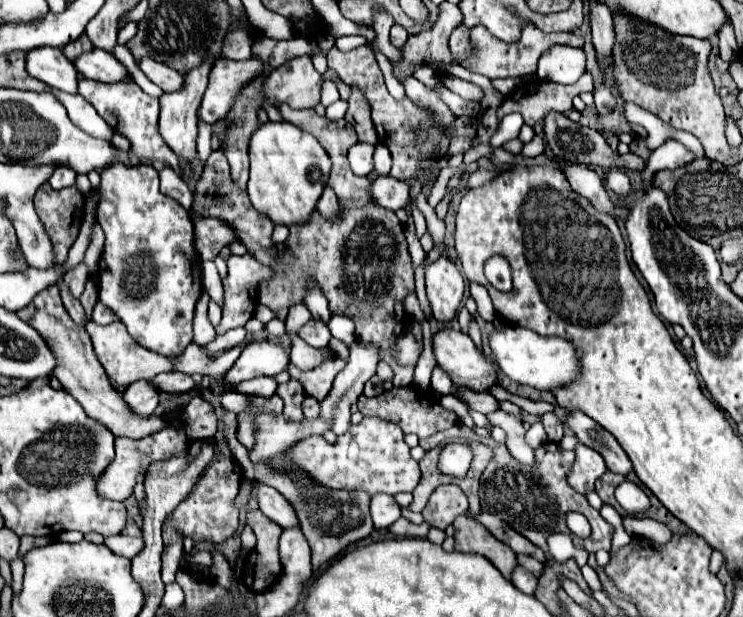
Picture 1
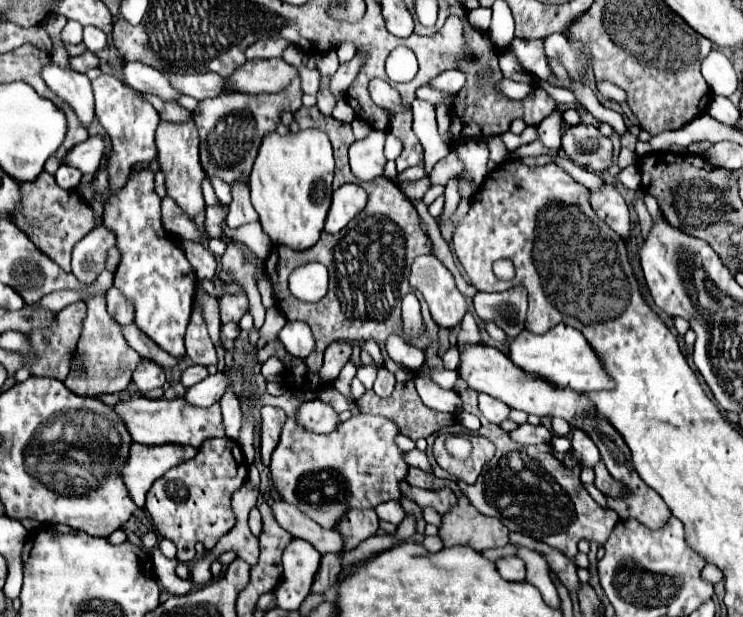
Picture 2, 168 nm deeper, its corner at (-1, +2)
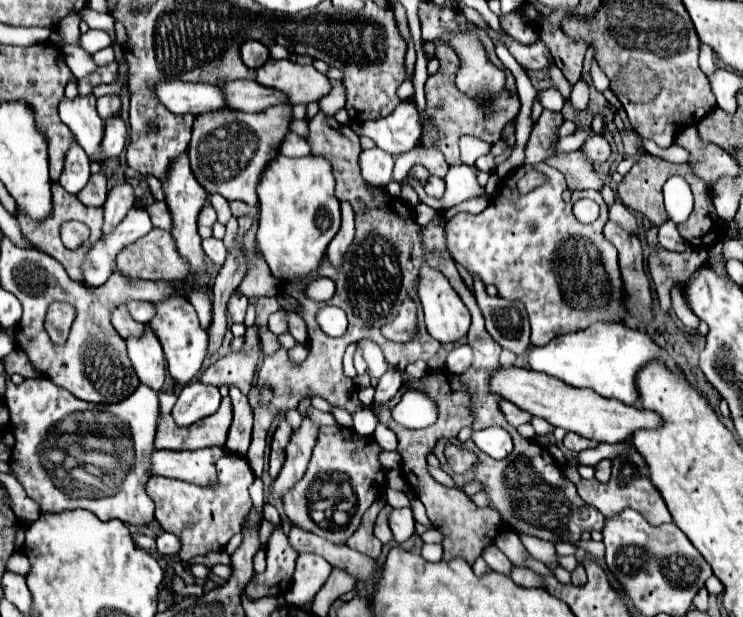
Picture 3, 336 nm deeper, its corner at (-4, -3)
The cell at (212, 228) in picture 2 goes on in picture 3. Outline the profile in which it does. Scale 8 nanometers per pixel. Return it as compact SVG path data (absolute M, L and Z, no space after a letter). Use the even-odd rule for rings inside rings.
M211 205L202 208L198 216L198 234L200 238L212 236L212 224L217 221L217 214Z

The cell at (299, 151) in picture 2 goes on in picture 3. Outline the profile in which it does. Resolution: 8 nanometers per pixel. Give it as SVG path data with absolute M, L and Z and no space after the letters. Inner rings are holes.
M278 156L258 184L260 228L258 248L272 274L280 280L300 280L316 272L326 254L326 246L340 230L340 202L334 196L334 174L328 160L320 156L286 158Z

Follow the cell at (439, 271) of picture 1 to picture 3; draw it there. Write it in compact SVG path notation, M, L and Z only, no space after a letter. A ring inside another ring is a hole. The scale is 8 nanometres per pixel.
M424 264L422 272L420 272L418 296L420 296L422 308L424 308L428 334L432 338L436 338L442 344L454 344L454 342L460 342L466 336L468 326L470 326L470 312L468 312L468 308L464 306L460 296L454 292L454 288L448 284L448 280L440 272L430 268L428 264Z

